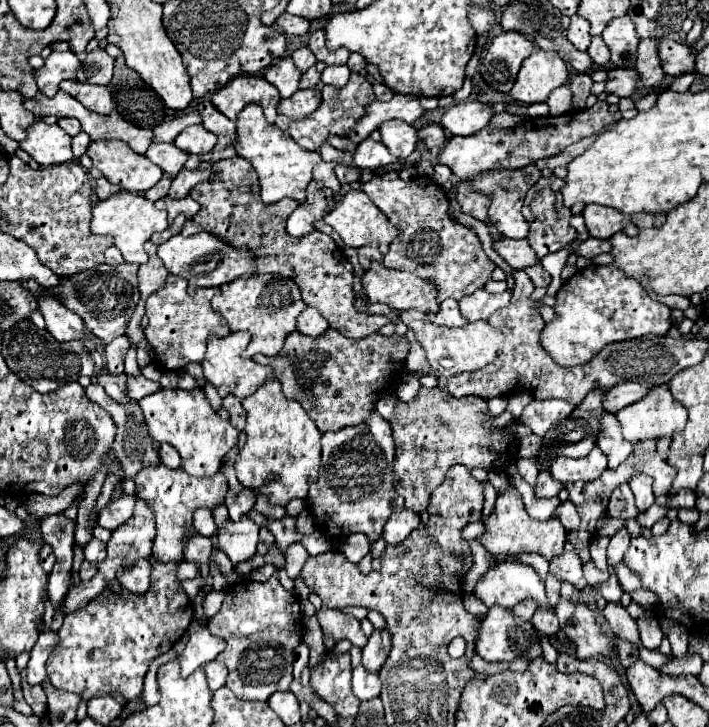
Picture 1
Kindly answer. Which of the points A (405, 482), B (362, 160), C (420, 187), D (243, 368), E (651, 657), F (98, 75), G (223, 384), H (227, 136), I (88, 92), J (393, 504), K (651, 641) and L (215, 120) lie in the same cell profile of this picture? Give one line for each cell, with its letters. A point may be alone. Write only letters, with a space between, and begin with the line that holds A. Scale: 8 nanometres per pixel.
A
B
C
D G
E
F
H L
I
J
K

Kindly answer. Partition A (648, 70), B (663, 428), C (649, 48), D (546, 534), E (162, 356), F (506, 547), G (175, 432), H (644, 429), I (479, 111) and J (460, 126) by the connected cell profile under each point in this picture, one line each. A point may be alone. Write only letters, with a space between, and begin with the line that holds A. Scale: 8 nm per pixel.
A C
B H
D F
E
G
I J

